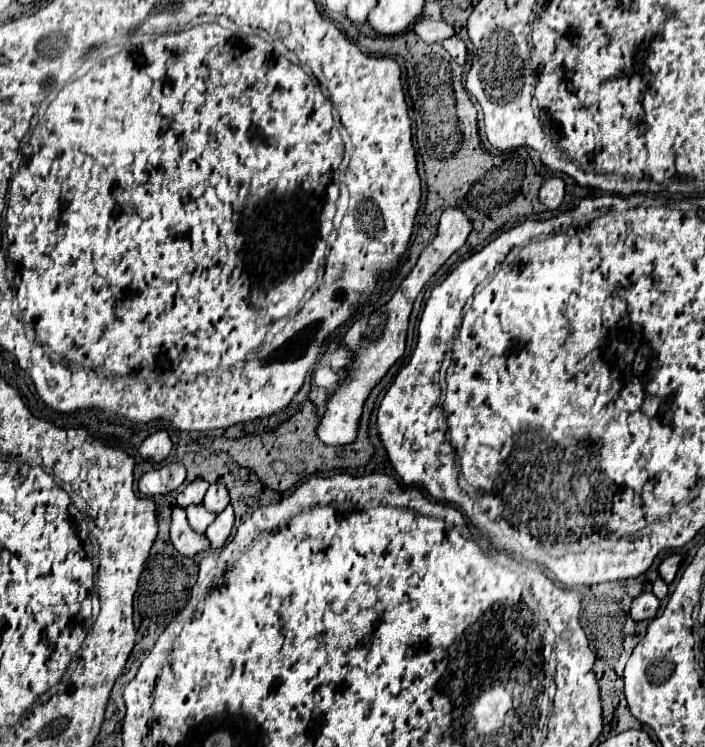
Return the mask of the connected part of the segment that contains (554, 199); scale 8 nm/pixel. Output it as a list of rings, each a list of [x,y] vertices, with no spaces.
[[[549,177],[539,191],[539,201],[547,207],[547,209],[557,209],[563,201],[565,195],[565,185],[561,177]]]

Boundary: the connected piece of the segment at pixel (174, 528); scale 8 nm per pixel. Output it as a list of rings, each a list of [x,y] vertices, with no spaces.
[[[175,507],[173,509],[173,521],[171,521],[171,541],[175,545],[175,549],[183,555],[183,557],[195,557],[201,551],[209,549],[209,541],[205,535],[195,533],[187,519],[185,519],[185,509]]]

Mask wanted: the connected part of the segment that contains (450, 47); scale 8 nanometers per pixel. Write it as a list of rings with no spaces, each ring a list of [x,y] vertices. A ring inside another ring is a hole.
[[[449,37],[449,39],[445,39],[445,41],[443,41],[443,47],[445,47],[445,51],[451,55],[451,59],[453,59],[455,63],[465,65],[465,61],[467,61],[467,47],[465,47],[465,43],[463,43],[459,37]]]

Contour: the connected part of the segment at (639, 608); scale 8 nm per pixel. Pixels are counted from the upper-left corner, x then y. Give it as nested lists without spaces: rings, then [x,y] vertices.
[[[647,591],[647,593],[641,593],[633,603],[631,603],[631,617],[635,621],[643,621],[643,619],[653,619],[655,613],[659,609],[659,599]]]

